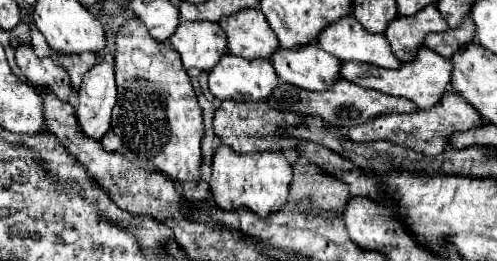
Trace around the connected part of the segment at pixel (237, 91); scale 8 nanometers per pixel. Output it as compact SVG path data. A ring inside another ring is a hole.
M225 53L225 57L221 57L221 61L217 61L217 65L209 71L209 91L219 101L267 99L271 95L271 91L277 87L277 83L279 83L279 77L269 59L249 61L249 59L241 59L241 57L233 57L231 53Z

